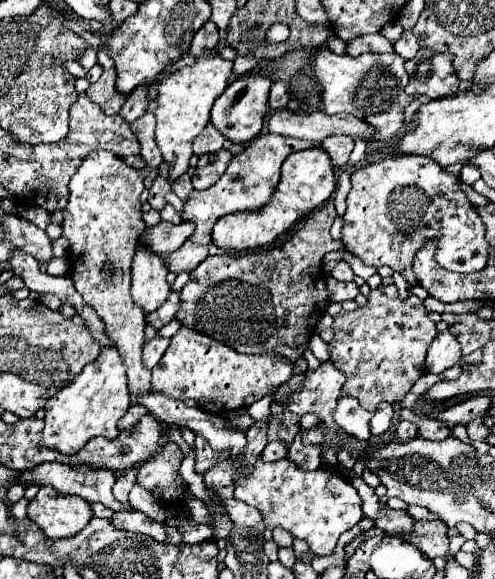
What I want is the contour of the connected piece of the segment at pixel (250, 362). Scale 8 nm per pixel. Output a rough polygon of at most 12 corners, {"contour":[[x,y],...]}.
{"contour":[[181,327],[151,391],[209,413],[245,409],[293,363]]}

